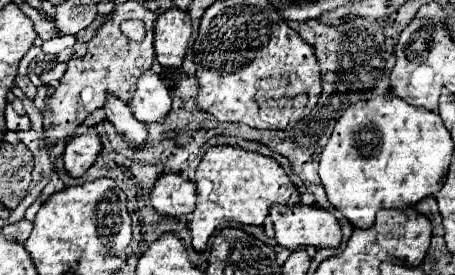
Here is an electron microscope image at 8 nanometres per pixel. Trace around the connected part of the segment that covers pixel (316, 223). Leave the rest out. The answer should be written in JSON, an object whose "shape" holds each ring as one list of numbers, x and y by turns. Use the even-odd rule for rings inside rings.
{"shape":[[276,204,274,208,270,208,270,218,272,218,272,224,274,224,278,246,288,248,292,252,298,250,298,248,306,248,306,246,338,248,340,242,342,242,342,228,340,228,338,220,332,216,332,212,326,212,322,208,302,206,302,204,288,208,288,206]]}

